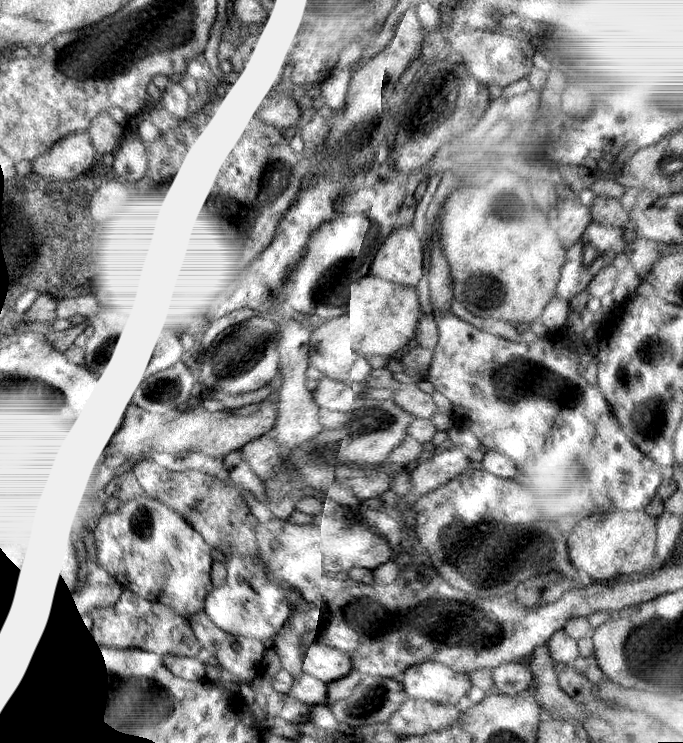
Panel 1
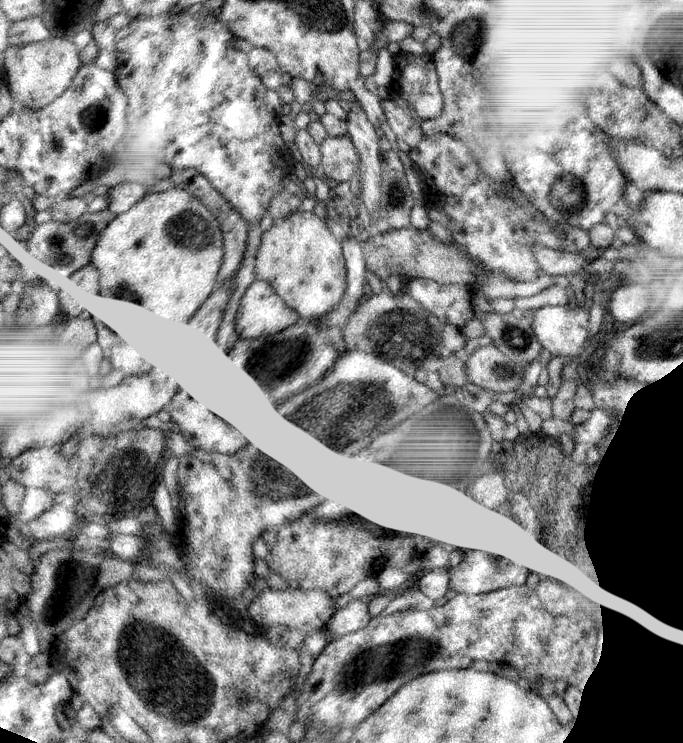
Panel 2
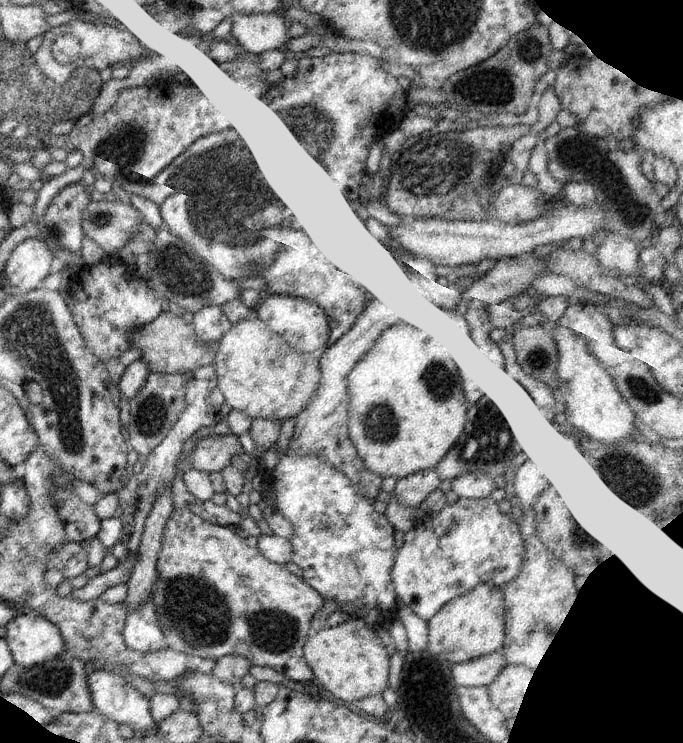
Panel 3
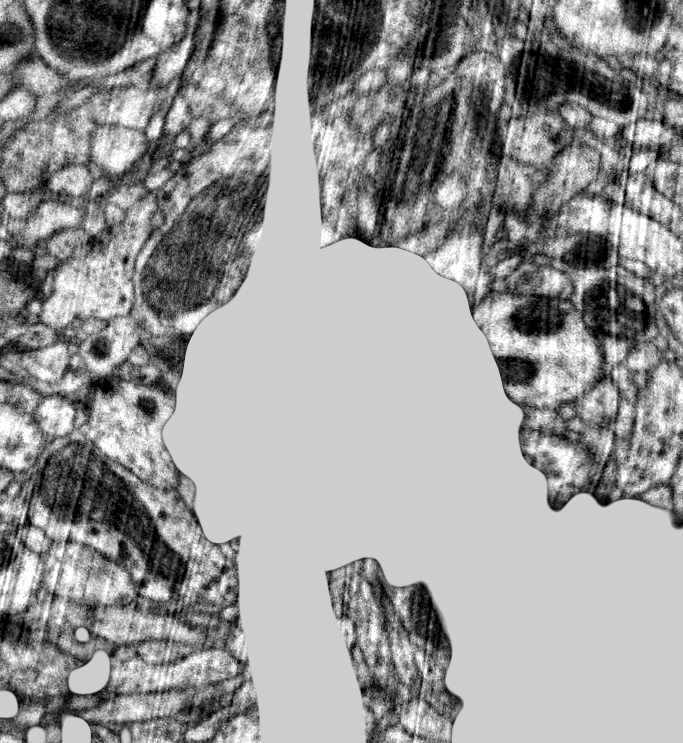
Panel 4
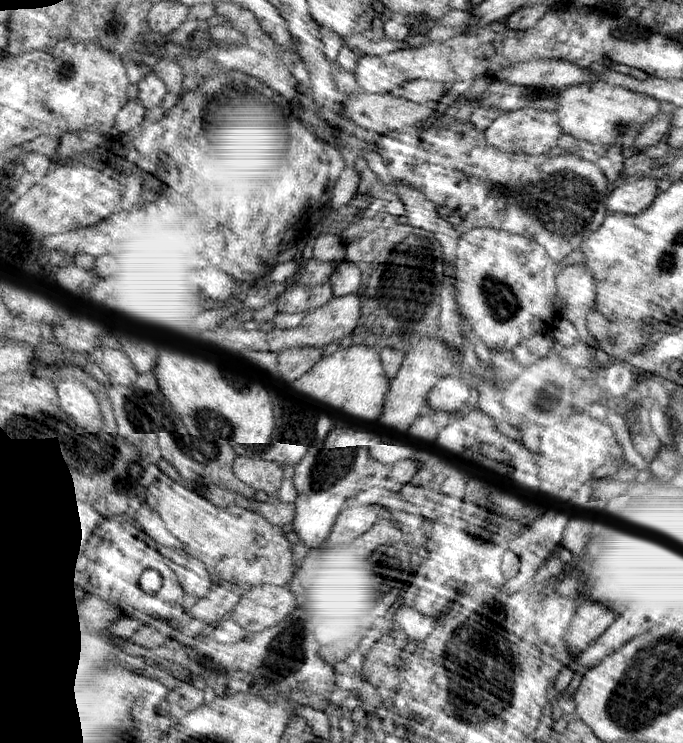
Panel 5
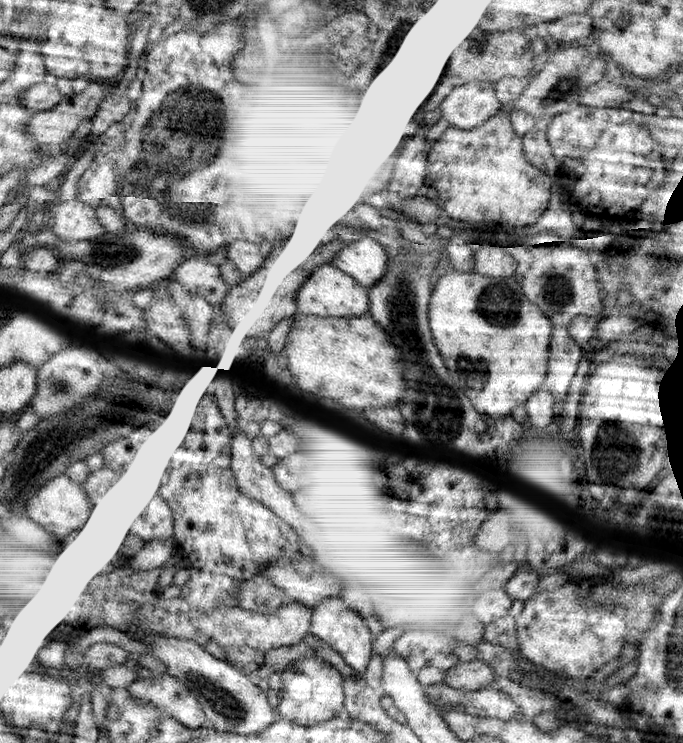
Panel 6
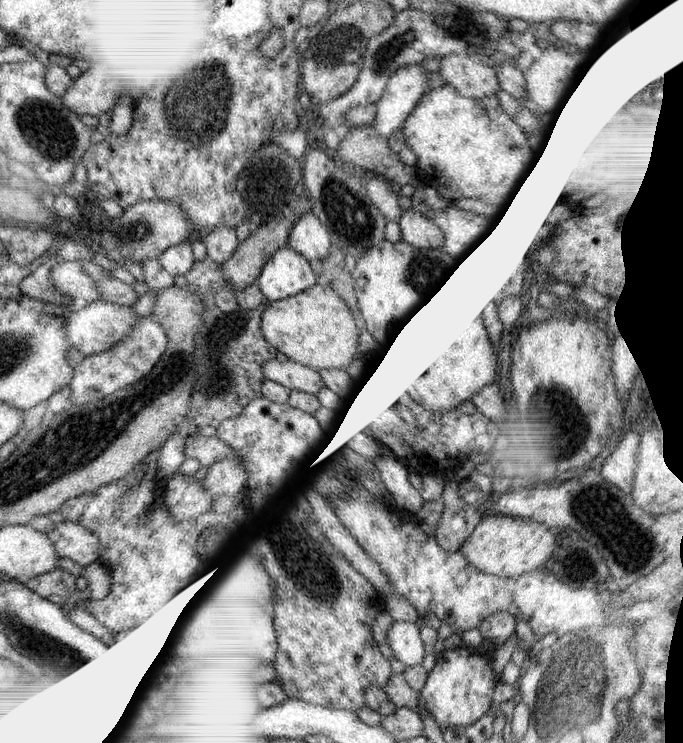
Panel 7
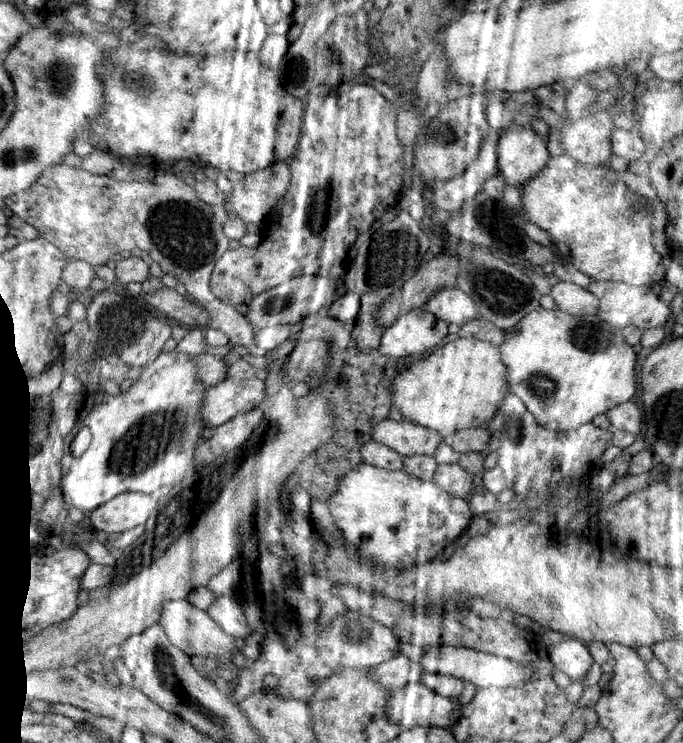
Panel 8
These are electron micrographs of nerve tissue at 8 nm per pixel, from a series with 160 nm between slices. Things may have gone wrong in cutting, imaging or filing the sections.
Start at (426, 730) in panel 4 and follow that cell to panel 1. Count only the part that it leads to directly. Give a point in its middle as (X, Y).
(429, 682)

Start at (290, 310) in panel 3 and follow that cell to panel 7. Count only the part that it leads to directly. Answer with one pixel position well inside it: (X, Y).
(287, 274)

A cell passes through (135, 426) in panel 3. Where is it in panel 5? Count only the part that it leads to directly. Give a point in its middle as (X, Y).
(400, 280)

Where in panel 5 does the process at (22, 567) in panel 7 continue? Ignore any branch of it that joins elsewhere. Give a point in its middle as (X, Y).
(592, 111)

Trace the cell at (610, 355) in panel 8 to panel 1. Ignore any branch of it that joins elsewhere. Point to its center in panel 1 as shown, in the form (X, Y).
(500, 260)

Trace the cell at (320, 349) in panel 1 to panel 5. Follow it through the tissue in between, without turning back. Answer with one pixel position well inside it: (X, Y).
(335, 394)

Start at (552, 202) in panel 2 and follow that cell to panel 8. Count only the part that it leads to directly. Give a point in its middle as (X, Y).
(229, 614)

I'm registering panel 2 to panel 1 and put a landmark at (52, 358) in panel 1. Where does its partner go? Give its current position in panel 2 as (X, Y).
(580, 376)

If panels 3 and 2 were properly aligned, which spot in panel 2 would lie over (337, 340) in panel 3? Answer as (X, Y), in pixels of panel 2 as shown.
(226, 296)

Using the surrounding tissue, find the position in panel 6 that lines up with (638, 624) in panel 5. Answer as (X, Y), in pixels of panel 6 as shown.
(49, 3)

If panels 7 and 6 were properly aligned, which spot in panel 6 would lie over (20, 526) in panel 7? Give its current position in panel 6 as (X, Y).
(72, 481)

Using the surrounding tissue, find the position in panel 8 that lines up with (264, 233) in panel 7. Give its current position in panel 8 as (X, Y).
(387, 295)

